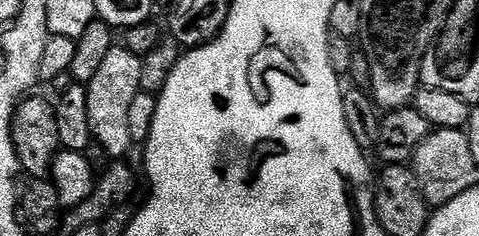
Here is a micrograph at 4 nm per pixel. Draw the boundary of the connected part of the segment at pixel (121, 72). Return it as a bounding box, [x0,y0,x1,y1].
[87,43,141,159]

